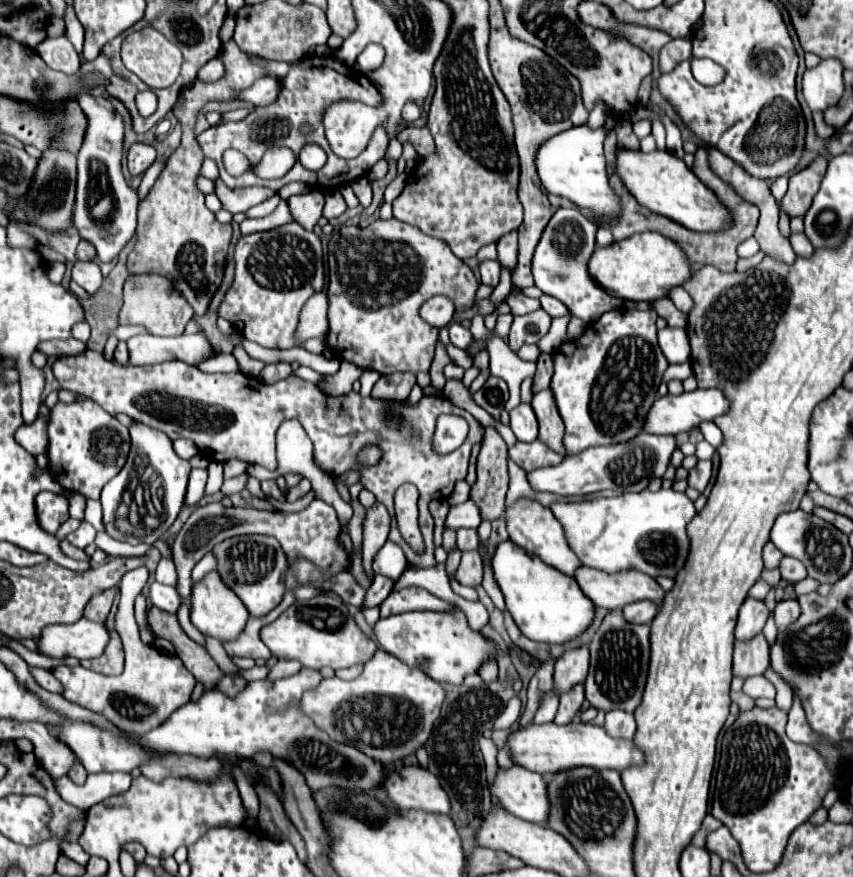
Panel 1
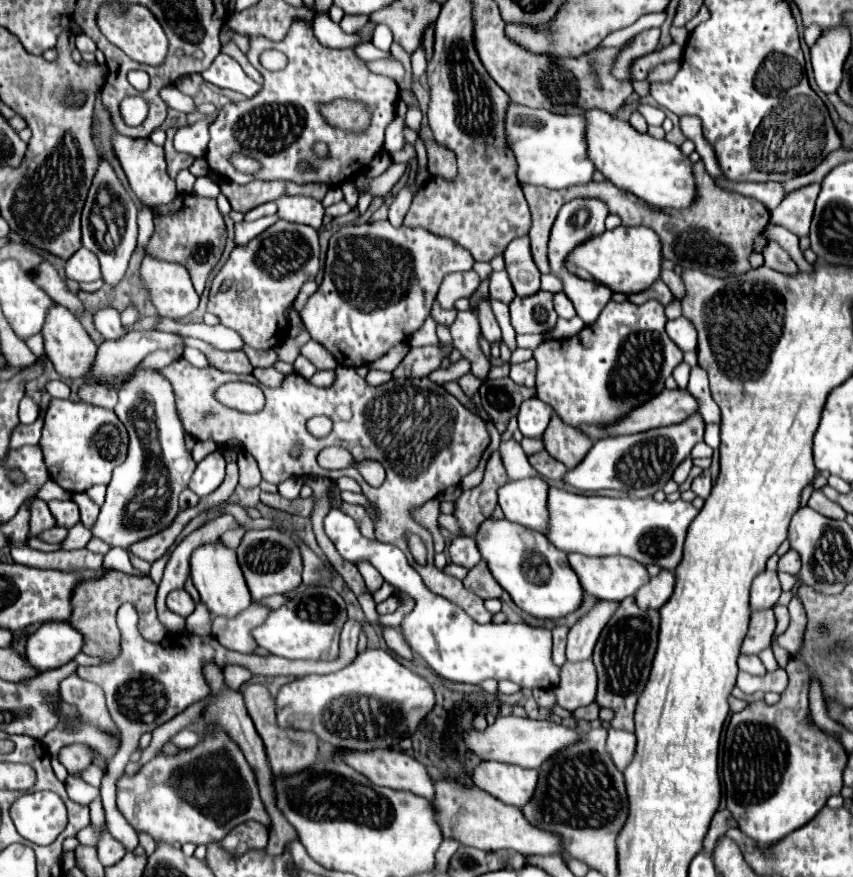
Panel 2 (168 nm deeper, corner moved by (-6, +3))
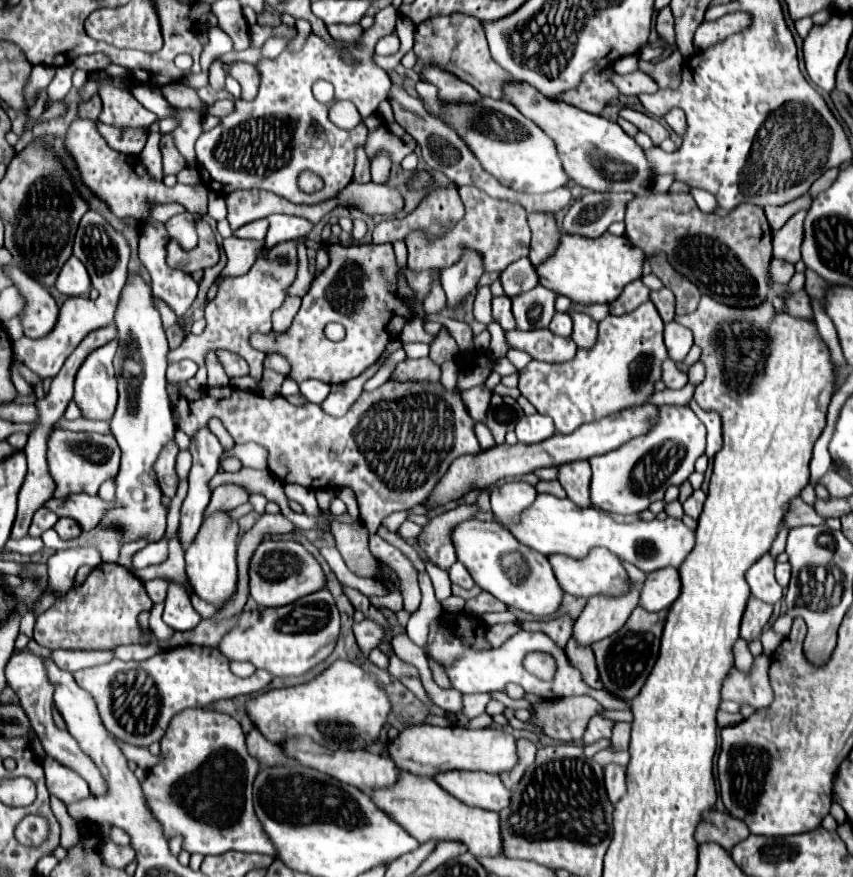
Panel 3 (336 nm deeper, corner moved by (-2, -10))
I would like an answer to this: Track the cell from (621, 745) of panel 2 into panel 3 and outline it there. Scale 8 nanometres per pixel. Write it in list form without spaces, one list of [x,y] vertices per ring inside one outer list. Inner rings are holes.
[[[608,765],[606,771],[604,771],[604,781],[606,781],[606,793],[608,793],[608,799],[612,803],[620,801],[626,793],[626,775],[624,775],[624,767],[618,767],[618,765]]]

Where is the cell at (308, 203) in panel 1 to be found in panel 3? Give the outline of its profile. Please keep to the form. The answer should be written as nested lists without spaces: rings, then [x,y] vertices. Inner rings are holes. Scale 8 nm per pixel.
[[[270,215],[268,217],[268,235],[266,235],[266,245],[274,247],[282,241],[294,241],[298,237],[306,237],[312,231],[312,223],[304,221],[302,217],[292,217],[292,215]]]

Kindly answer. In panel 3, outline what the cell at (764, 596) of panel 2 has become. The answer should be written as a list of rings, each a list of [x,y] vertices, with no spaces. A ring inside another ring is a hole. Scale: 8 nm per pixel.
[[[766,553],[746,573],[746,581],[752,589],[752,595],[770,605],[782,599],[782,587],[774,579],[774,563],[774,557]]]

